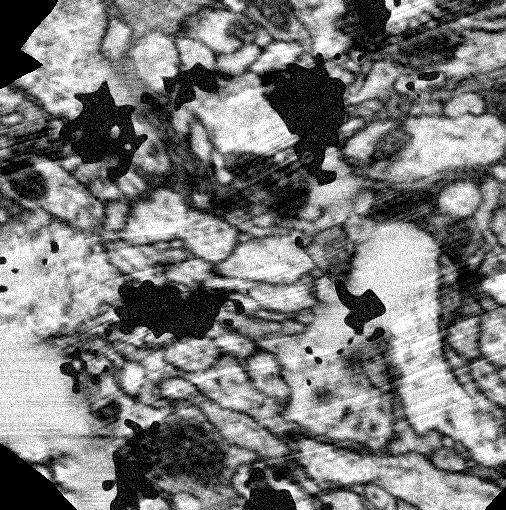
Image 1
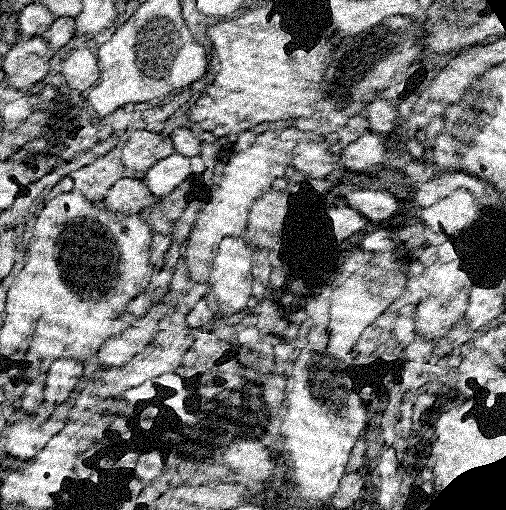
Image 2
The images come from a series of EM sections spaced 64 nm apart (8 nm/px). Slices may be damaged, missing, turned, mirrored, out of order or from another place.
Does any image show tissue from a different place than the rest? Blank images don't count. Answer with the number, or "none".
none

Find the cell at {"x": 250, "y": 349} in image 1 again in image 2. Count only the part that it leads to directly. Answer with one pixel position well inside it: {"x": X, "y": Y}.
{"x": 162, "y": 177}

